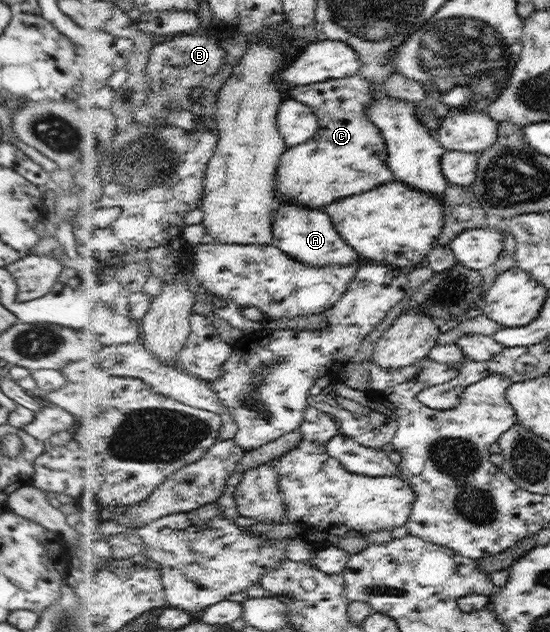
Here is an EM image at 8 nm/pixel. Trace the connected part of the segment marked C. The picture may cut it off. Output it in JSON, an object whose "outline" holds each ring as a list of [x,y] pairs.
{"outline":[[[356,75],[324,82],[298,85],[290,90],[290,97],[306,103],[314,110],[321,123],[318,132],[308,141],[295,147],[288,147],[282,157],[277,174],[276,200],[293,202],[308,208],[322,208],[338,198],[368,192],[380,184],[396,180],[389,165],[389,150],[381,128],[366,114],[368,104],[373,104],[373,84],[367,78]]]}

